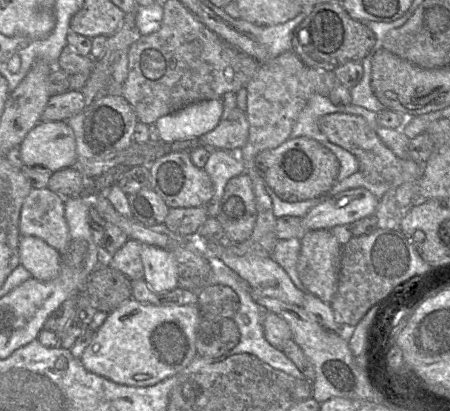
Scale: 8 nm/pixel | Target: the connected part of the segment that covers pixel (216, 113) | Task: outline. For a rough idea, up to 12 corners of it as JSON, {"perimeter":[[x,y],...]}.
{"perimeter":[[221,99],[192,103],[155,122],[160,141],[199,139],[219,124]]}

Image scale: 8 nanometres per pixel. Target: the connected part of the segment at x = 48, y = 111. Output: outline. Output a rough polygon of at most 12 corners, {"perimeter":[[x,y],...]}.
{"perimeter":[[81,90],[51,95],[41,121],[67,121],[85,110]]}

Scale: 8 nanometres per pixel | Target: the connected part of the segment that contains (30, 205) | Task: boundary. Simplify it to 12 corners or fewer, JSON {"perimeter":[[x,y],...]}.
{"perimeter":[[32,188],[19,232],[62,256],[69,240],[65,199]]}

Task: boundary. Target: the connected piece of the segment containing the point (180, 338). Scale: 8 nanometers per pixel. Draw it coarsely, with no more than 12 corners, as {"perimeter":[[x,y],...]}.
{"perimeter":[[130,298],[80,360],[153,386],[197,356],[198,305]]}

